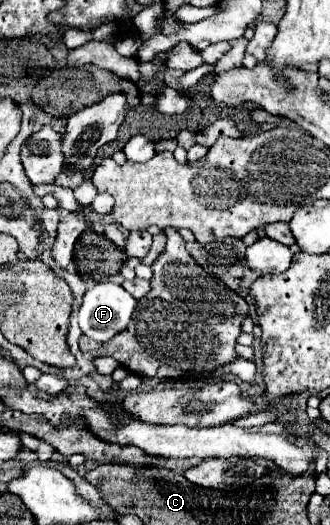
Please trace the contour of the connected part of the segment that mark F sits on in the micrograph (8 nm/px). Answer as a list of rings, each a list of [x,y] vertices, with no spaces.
[[[97,282],[83,296],[79,308],[79,328],[85,336],[107,342],[131,322],[137,300],[121,284]]]

